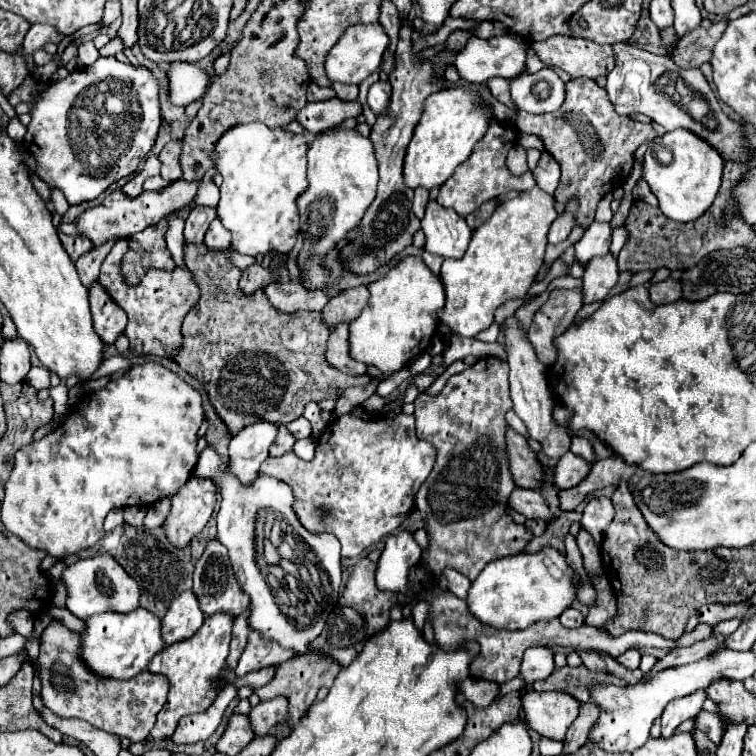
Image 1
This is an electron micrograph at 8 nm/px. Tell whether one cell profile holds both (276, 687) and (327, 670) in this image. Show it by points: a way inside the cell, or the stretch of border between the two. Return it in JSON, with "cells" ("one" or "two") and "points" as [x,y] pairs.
{"cells":"one","points":[[298,668]]}

